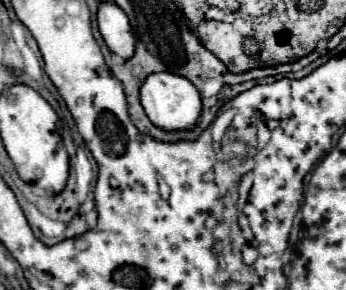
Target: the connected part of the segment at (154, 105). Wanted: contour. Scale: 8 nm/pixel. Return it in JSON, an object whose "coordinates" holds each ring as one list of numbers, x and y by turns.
{"coordinates":[[170,72,150,74,150,78,146,78,146,82,140,88,140,102,146,110,146,116,152,120,152,124,166,132,192,130,196,126,196,122,200,120,200,112,202,112,200,92,194,88,194,84,186,82,186,78,170,74]]}

